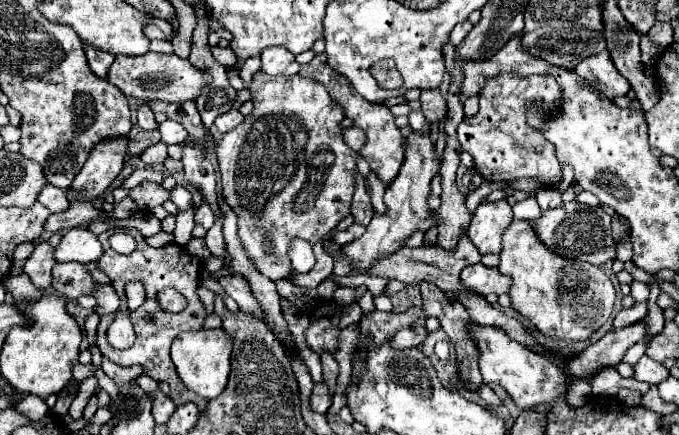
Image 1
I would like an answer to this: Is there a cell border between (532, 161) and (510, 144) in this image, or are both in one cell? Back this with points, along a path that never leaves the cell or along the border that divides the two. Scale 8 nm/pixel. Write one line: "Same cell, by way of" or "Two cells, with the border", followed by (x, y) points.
Same cell, by way of (522, 151)

